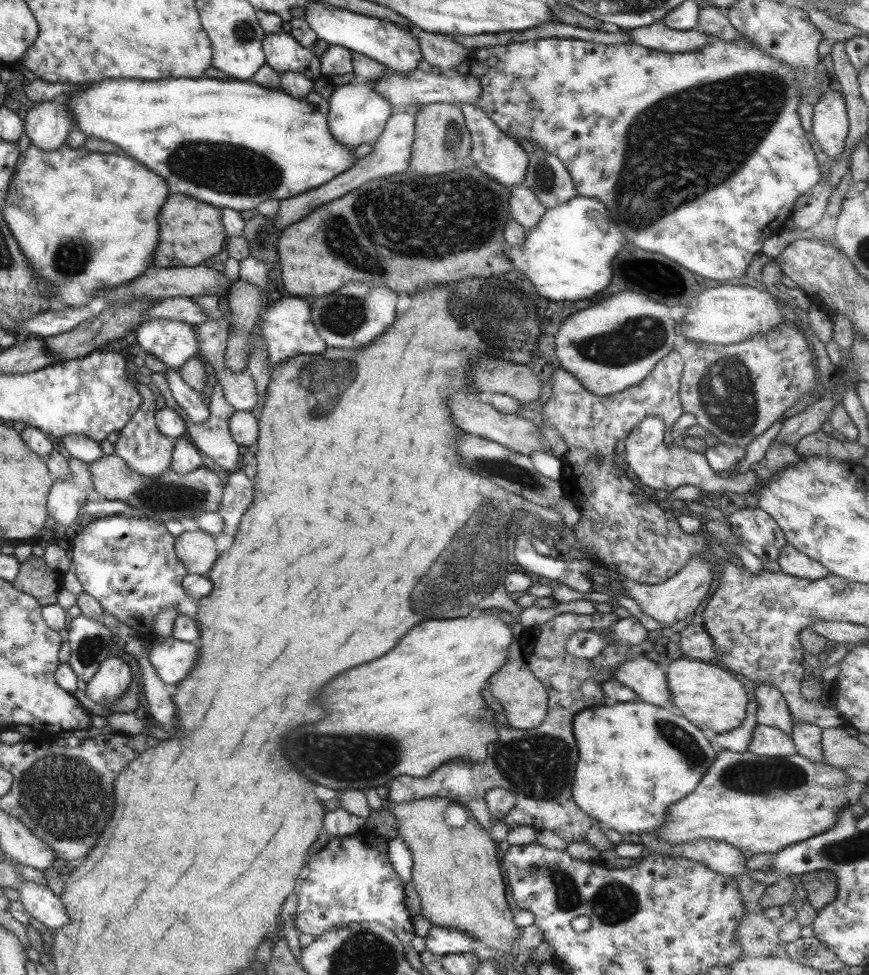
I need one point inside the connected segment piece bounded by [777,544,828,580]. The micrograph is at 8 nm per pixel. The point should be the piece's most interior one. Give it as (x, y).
(792, 563)

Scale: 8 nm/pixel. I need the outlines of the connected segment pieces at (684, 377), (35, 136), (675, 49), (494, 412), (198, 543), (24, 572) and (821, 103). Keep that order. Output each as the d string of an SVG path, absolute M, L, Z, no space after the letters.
M785 322L762 332L757 336L731 346L701 346L684 363L680 378L679 400L682 412L693 414L695 424L705 428L711 436L718 438L725 446L743 446L767 430L783 412L798 401L808 390L813 390L817 378L814 354L799 324Z
M60 100L34 103L25 114L24 133L35 148L57 150L75 128L72 119Z
M661 21L654 22L649 26L635 28L635 29L623 29L618 28L627 33L627 38L629 38L629 44L635 44L643 48L649 48L651 50L661 50L661 52L669 53L683 53L689 51L697 51L699 48L705 47L709 38L705 33L701 32L698 28L686 30L686 31L676 31L671 28L667 28Z
M458 390L448 398L448 409L451 412L451 420L457 425L458 429L467 434L478 436L485 440L503 445L508 449L521 454L531 456L536 450L544 450L551 453L549 443L539 431L540 427L536 421L529 421L519 415L503 414L490 404L481 403L475 392Z
M203 530L184 531L174 539L173 550L189 574L206 575L217 559L214 538L207 536Z
M30 556L20 563L16 580L11 583L13 588L35 597L40 605L56 603L56 596L62 588L62 576L56 570L47 568L42 558Z
M827 90L820 95L811 110L811 132L814 139L826 154L828 161L836 160L844 151L848 135L848 116L844 99L837 91Z

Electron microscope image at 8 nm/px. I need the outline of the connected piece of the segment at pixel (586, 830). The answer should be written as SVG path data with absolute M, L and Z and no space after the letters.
M595 611L589 615L561 613L545 624L527 627L520 634L518 643L529 672L544 686L547 695L545 718L534 729L519 730L508 724L494 722L497 736L486 744L486 757L477 764L481 776L480 788L471 792L463 801L471 816L486 830L494 825L492 814L483 800L483 790L503 788L515 798L515 806L501 818L508 828L529 826L537 831L552 830L565 842L586 842L598 851L613 849L615 845L603 835L603 824L587 816L574 804L571 790L578 761L578 750L571 733L570 722L581 709L593 708L607 703L600 684L612 677L614 668L629 660L629 646L607 643L591 660L577 660L565 651L564 638L576 630L592 630L606 634L610 624L618 621L613 613Z

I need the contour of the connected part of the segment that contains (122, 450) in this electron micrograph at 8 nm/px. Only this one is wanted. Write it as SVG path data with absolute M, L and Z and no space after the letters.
M136 379L132 385L135 392L139 393L142 401L135 414L130 417L128 423L118 432L117 441L113 444L113 454L123 459L131 470L138 472L140 475L156 477L170 465L173 444L159 432L155 424L154 412L156 410L154 400L156 396L149 391L146 381L142 379L138 381Z

